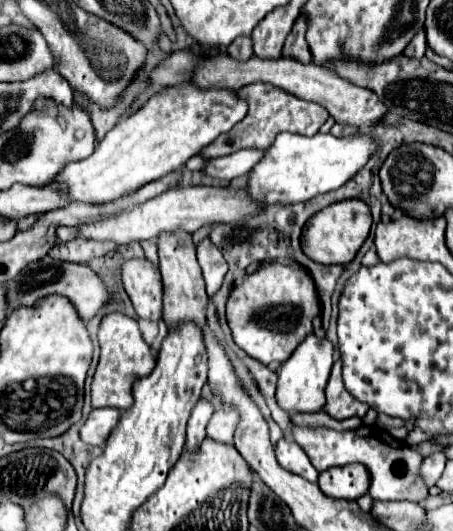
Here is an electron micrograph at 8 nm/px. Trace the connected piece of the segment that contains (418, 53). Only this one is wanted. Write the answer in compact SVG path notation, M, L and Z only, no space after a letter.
M417 32L417 36L409 42L409 46L405 48L403 54L409 58L421 58L421 56L425 56L425 48L427 48L425 32Z

